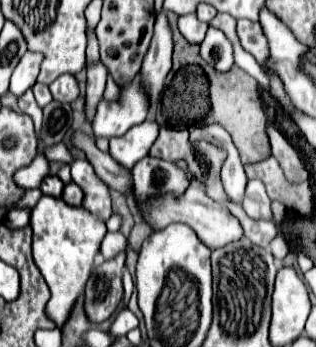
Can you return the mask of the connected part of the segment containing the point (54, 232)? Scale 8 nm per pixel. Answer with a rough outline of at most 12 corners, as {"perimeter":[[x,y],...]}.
{"perimeter":[[43,195],[33,259],[59,329],[93,273],[107,227]]}

